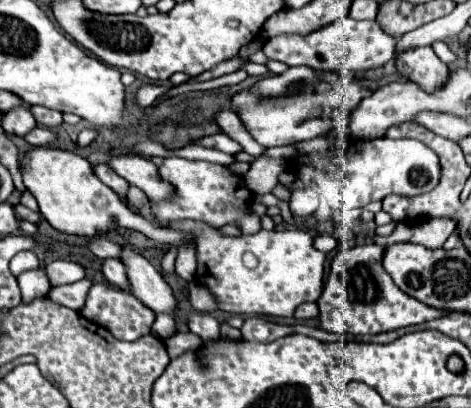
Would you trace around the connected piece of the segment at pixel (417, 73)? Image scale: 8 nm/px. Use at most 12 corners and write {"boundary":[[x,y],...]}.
{"boundary":[[431,46],[397,56],[397,70],[425,92],[445,88],[451,70]]}

